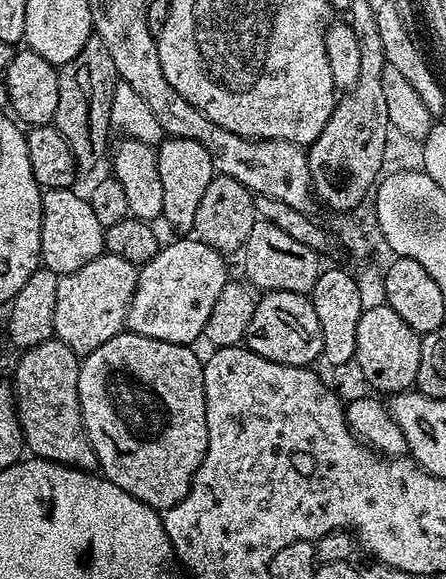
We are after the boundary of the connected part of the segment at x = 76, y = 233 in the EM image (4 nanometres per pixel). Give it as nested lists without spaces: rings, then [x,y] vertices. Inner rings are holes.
[[[75,188],[45,189],[42,192],[42,227],[40,228],[40,259],[43,268],[54,271],[58,275],[78,271],[78,267],[86,267],[90,259],[98,259],[104,248],[105,226],[98,223],[94,215],[94,207],[90,207],[87,196],[76,194]]]

